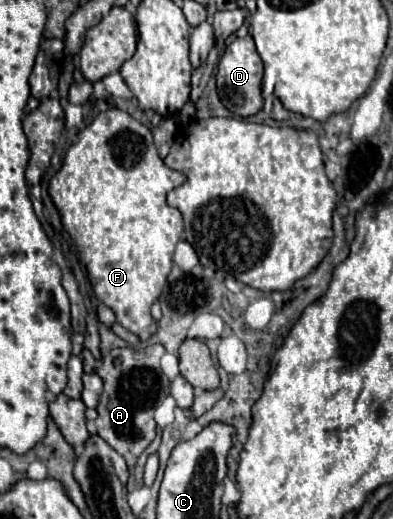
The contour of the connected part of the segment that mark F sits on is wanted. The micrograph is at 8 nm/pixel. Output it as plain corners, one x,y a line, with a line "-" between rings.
122,109
100,113
80,131
78,141
66,151
60,171
48,183
48,193
60,213
64,229
78,247
96,297
114,311
122,327
136,333
142,341
150,339
158,329
156,321
150,317
150,305
160,297
172,269
174,247
182,235
182,215
176,207
166,203
166,195
182,183
186,183
186,175
164,165
154,147
150,129

